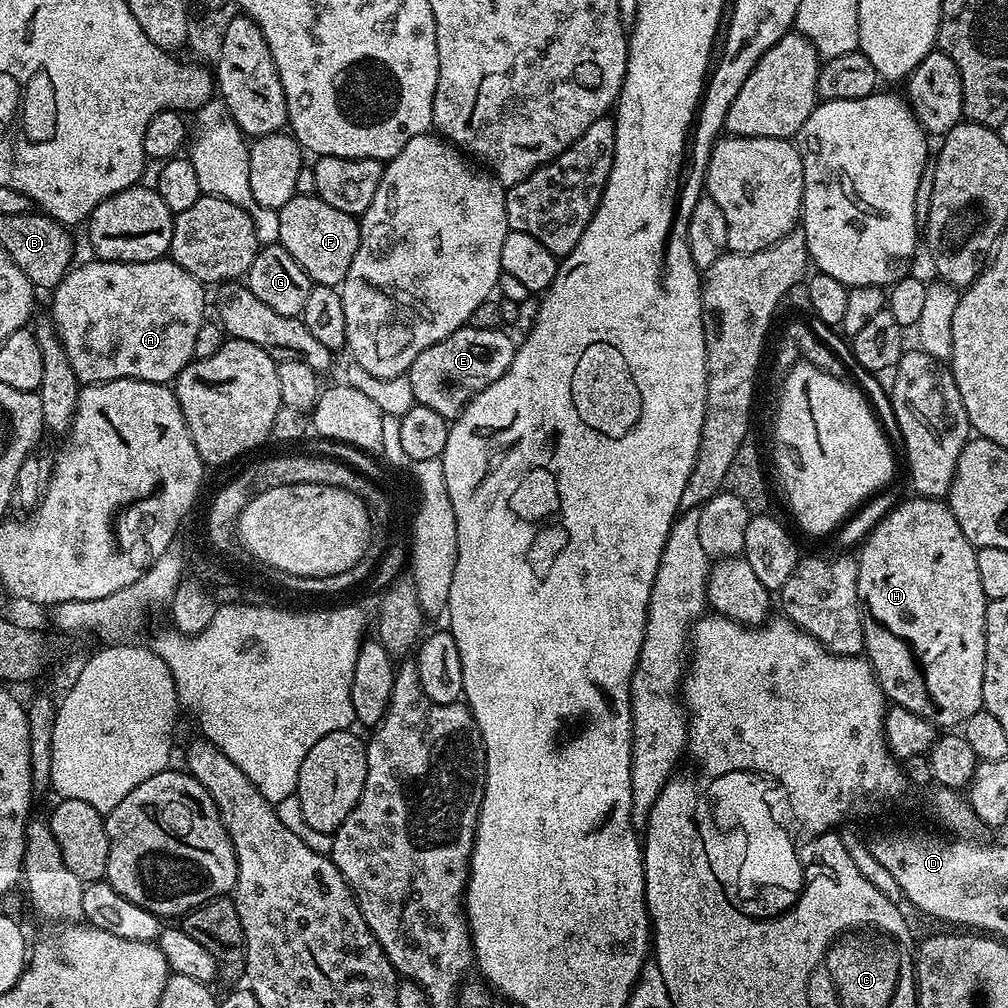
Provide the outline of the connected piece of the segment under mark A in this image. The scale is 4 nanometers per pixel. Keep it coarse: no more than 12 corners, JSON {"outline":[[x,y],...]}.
{"outline":[[170,258],[77,263],[51,323],[81,385],[171,385],[205,285]]}

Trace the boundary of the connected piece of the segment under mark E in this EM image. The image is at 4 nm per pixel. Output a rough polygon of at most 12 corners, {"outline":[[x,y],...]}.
{"outline":[[459,328],[406,375],[415,403],[459,416],[514,362],[500,328]]}

